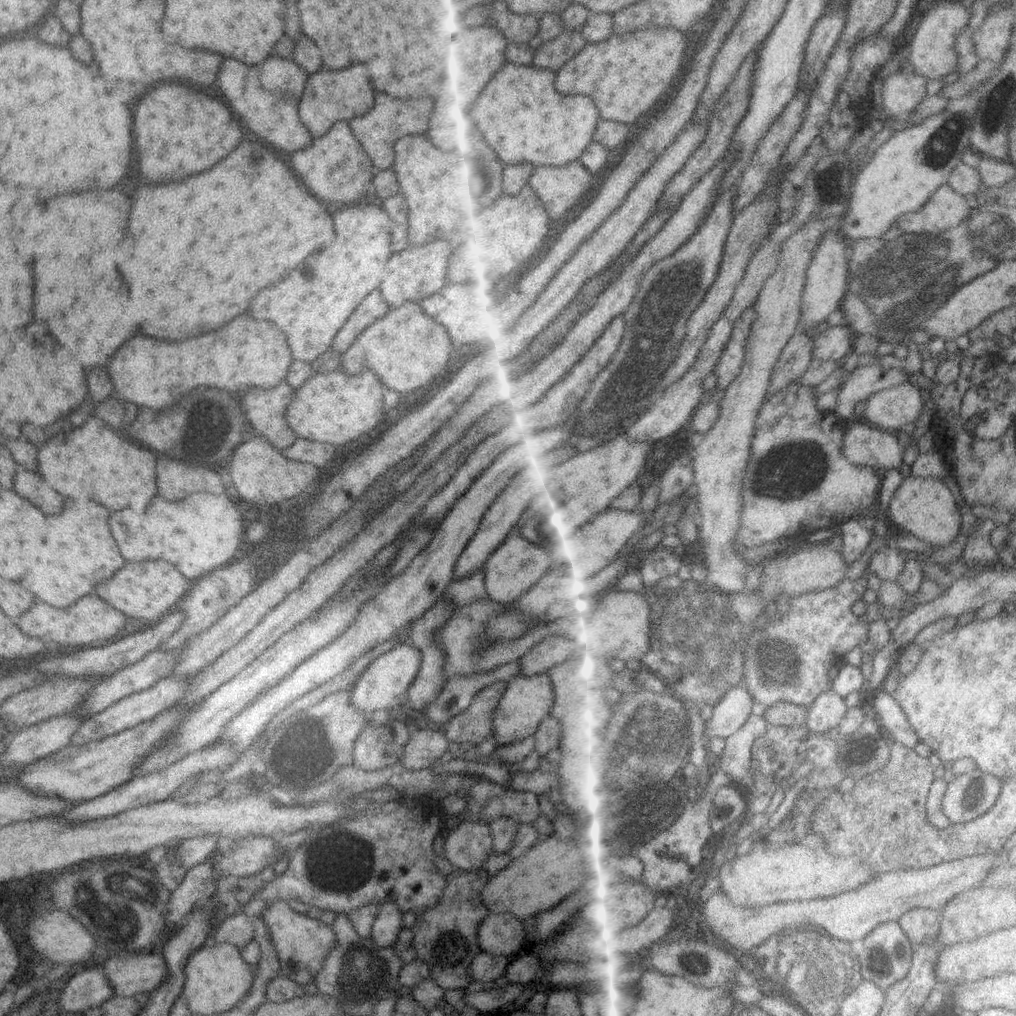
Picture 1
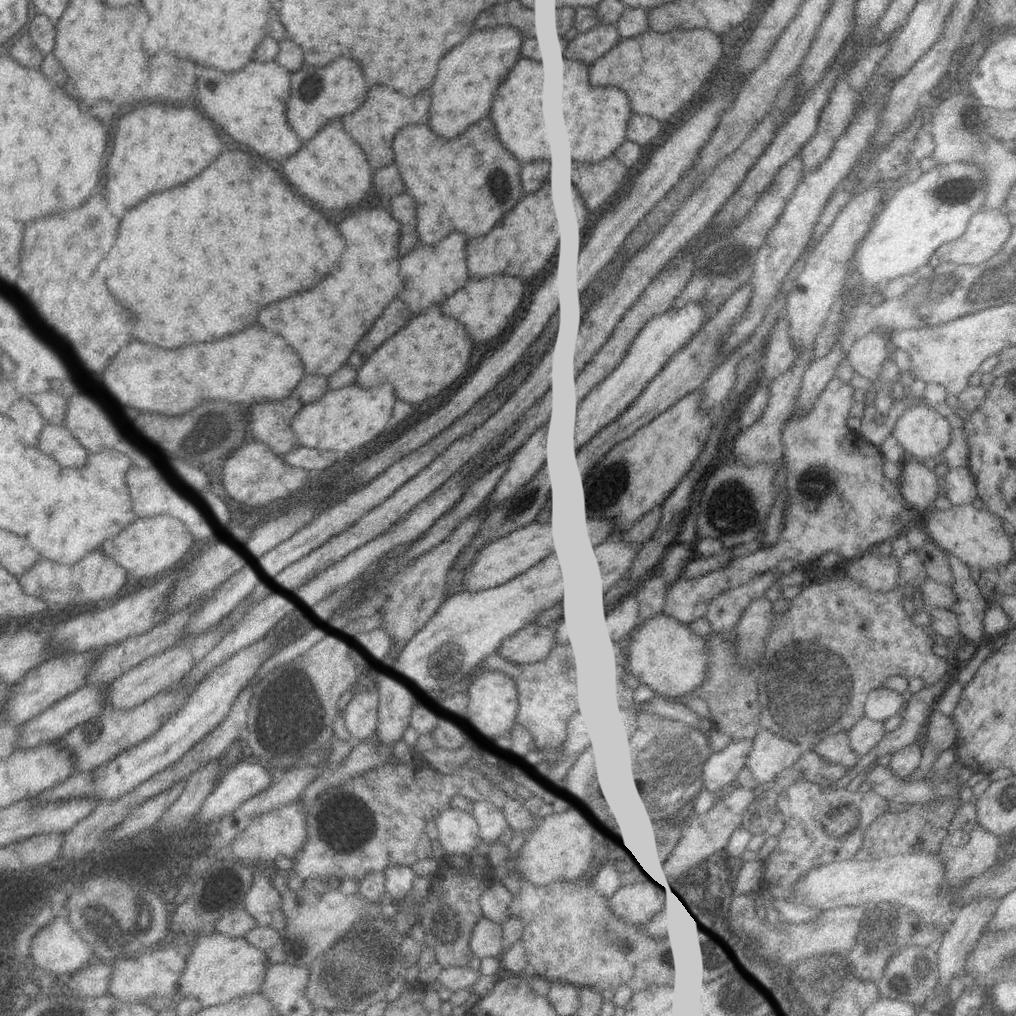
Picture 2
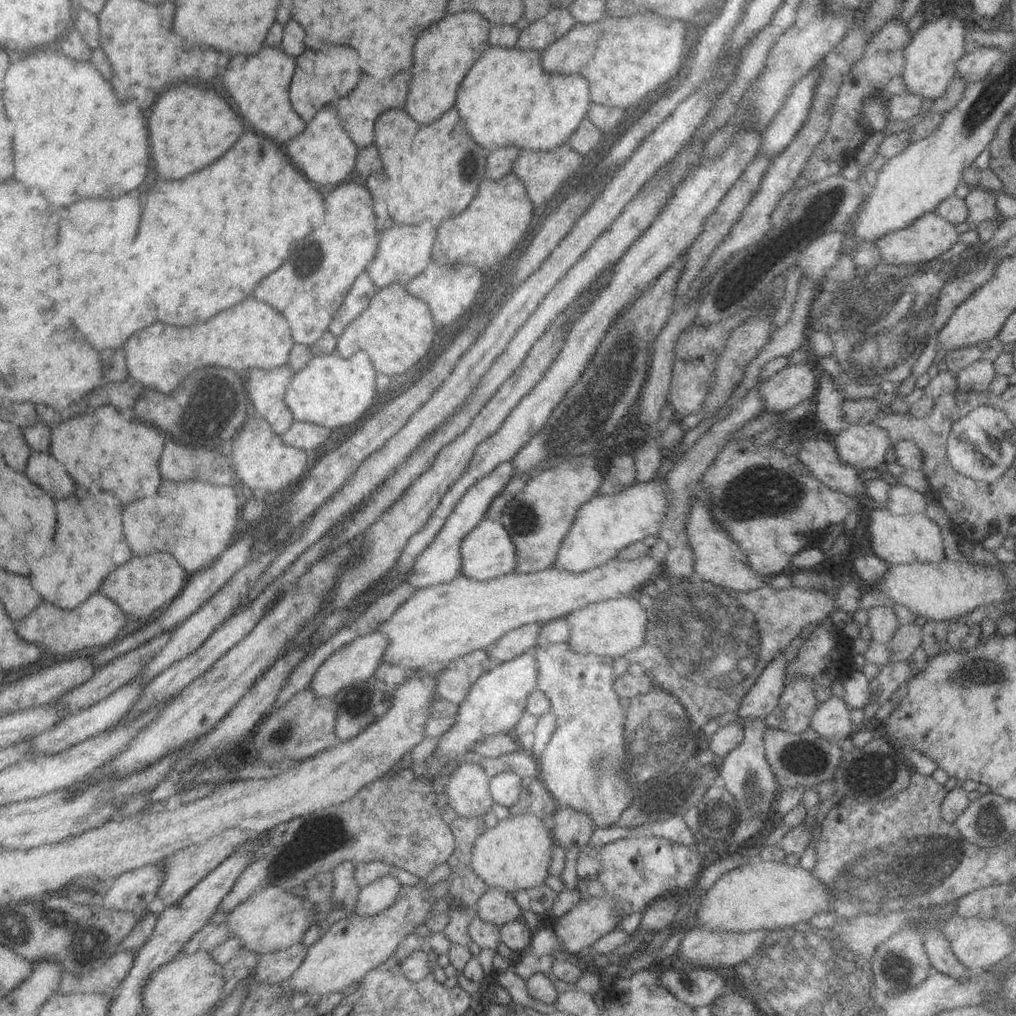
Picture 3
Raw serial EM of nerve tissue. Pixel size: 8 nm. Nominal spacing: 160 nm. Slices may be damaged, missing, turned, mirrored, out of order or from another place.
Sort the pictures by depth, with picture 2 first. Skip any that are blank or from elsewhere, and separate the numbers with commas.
2, 1, 3

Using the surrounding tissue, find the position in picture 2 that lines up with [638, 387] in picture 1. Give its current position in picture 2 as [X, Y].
[674, 372]

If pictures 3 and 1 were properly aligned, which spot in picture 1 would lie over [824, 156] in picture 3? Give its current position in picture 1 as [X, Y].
[819, 141]

